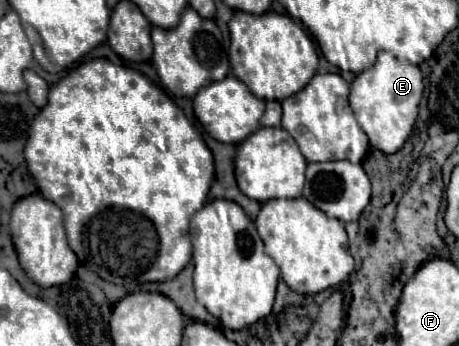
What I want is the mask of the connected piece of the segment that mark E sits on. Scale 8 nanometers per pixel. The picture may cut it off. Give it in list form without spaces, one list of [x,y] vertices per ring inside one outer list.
[[[379,53],[377,63],[355,77],[351,83],[349,105],[359,127],[367,133],[369,143],[385,155],[397,153],[409,139],[423,99],[423,75],[417,65],[401,61],[389,53]]]

